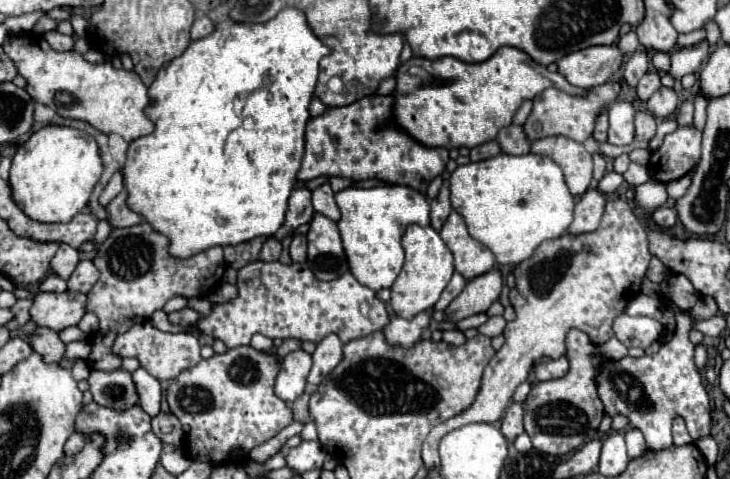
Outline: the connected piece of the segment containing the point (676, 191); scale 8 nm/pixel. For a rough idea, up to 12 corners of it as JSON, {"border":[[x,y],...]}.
{"border":[[697,164],[685,178],[667,184],[667,192],[673,200],[681,198],[691,184]]}

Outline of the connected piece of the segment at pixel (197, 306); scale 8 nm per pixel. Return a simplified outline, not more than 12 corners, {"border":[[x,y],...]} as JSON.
{"border":[[193,297],[187,307],[206,316],[212,312],[207,298]]}

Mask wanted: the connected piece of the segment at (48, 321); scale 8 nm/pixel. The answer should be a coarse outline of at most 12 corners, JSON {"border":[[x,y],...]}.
{"border":[[37,292],[29,314],[61,332],[85,314],[85,294]]}

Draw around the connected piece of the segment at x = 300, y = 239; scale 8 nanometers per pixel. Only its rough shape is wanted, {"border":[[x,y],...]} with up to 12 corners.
{"border":[[293,234],[289,254],[293,262],[307,260],[307,238]]}

